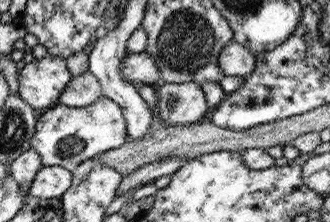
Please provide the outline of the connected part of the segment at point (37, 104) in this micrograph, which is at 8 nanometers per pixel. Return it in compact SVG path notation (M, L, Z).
M48 54L17 70L16 93L24 103L41 112L58 104L58 96L70 78L65 60Z

